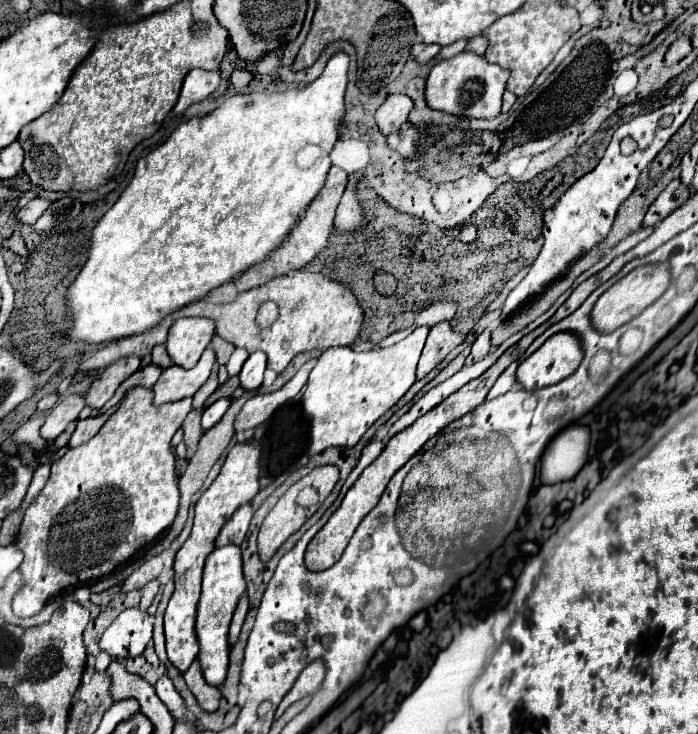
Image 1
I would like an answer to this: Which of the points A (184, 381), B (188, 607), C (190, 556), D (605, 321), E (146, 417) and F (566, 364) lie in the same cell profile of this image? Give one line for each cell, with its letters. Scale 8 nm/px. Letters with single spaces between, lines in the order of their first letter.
A
B C
D
E
F

